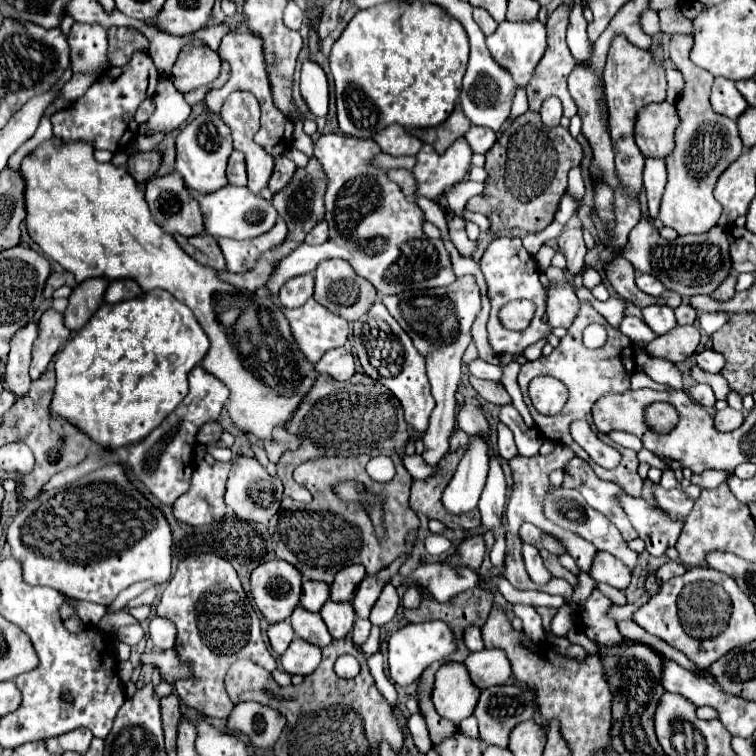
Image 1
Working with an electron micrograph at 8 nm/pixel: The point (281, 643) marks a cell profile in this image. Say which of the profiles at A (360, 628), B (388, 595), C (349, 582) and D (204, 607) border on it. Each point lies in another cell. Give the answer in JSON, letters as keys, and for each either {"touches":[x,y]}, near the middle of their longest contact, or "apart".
{"A":"apart","B":"apart","C":"apart","D":{"touches":[272,652]}}

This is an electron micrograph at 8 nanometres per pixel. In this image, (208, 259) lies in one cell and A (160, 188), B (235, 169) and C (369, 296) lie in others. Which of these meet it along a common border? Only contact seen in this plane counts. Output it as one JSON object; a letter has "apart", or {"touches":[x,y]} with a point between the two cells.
{"A":{"touches":[187,236]},"B":"apart","C":"apart"}

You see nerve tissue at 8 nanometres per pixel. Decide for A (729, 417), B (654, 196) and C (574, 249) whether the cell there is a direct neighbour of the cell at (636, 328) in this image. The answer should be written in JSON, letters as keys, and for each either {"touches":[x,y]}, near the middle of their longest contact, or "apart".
{"A":"apart","B":"apart","C":"apart"}

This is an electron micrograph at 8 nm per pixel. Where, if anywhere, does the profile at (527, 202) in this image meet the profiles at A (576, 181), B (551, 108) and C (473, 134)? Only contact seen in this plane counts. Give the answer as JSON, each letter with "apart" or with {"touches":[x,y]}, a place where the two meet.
{"A":{"touches":[567,176]},"B":{"touches":[544,123]},"C":{"touches":[492,144]}}

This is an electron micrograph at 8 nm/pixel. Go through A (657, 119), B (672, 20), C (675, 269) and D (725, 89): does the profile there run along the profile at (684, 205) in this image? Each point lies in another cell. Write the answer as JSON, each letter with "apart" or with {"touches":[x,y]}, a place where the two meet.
{"A":{"touches":[675,129]},"B":{"touches":[682,33]},"C":{"touches":[698,233]},"D":{"touches":[712,106]}}

